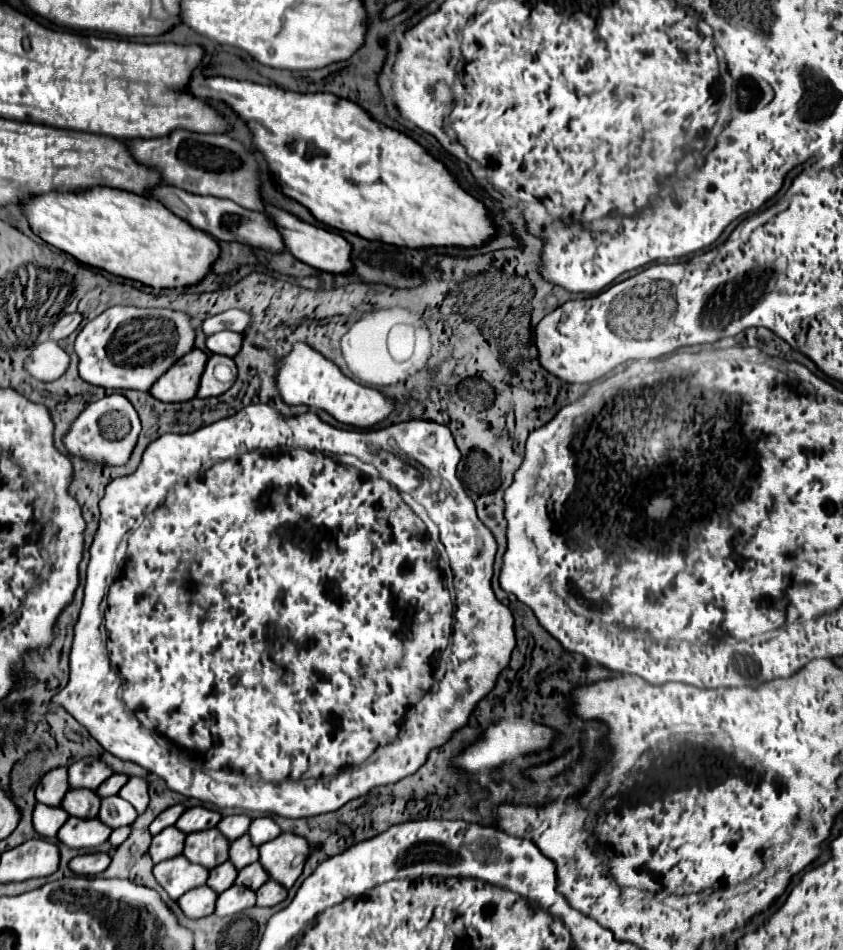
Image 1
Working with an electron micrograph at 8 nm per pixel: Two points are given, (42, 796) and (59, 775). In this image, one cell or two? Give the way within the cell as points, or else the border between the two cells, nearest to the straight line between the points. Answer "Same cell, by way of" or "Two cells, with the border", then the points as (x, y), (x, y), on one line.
Same cell, by way of (51, 786)

